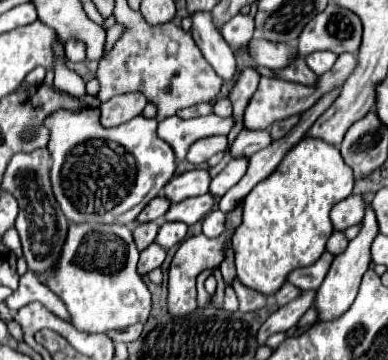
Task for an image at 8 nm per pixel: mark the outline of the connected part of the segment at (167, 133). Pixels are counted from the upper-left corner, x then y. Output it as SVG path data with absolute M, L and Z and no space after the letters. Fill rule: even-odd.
M215 113L205 115L205 117L195 117L195 119L179 119L177 115L167 117L159 123L157 127L157 135L167 141L173 151L177 161L185 159L187 149L203 137L211 137L211 135L227 135L233 127L233 119L221 119Z

